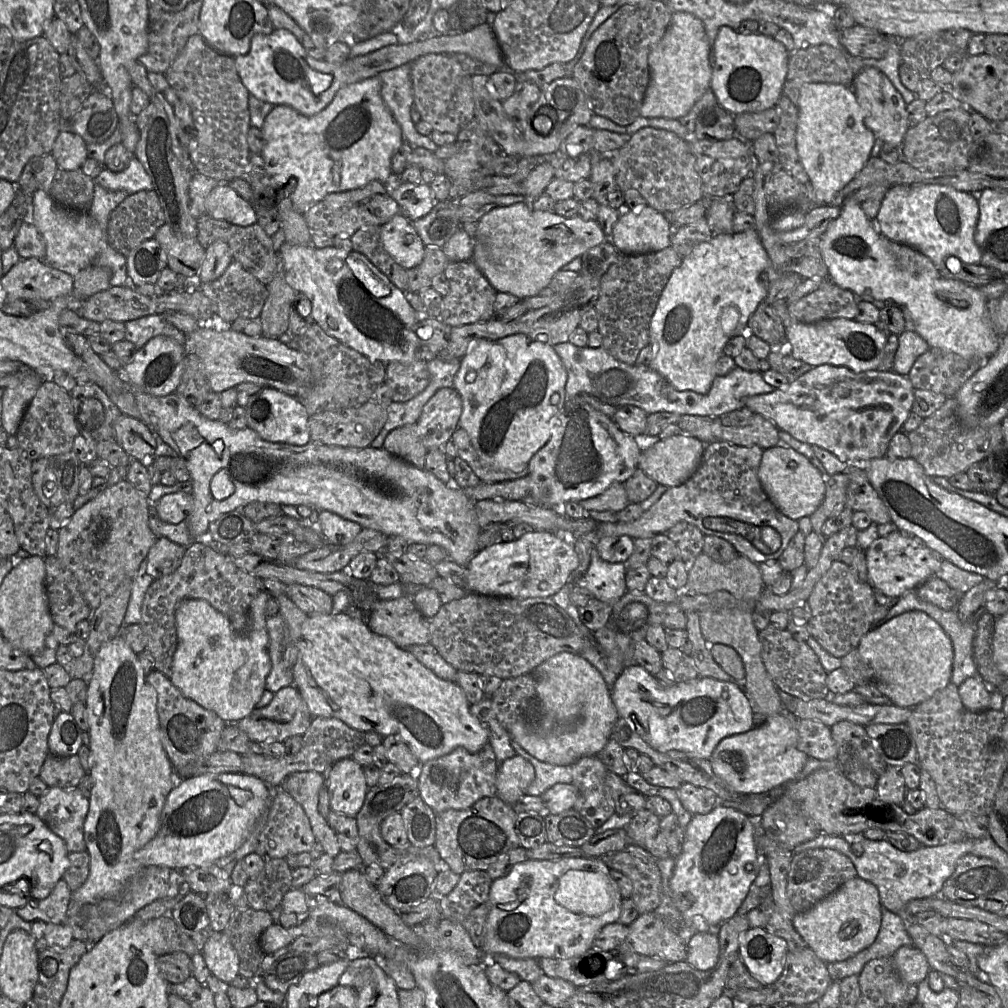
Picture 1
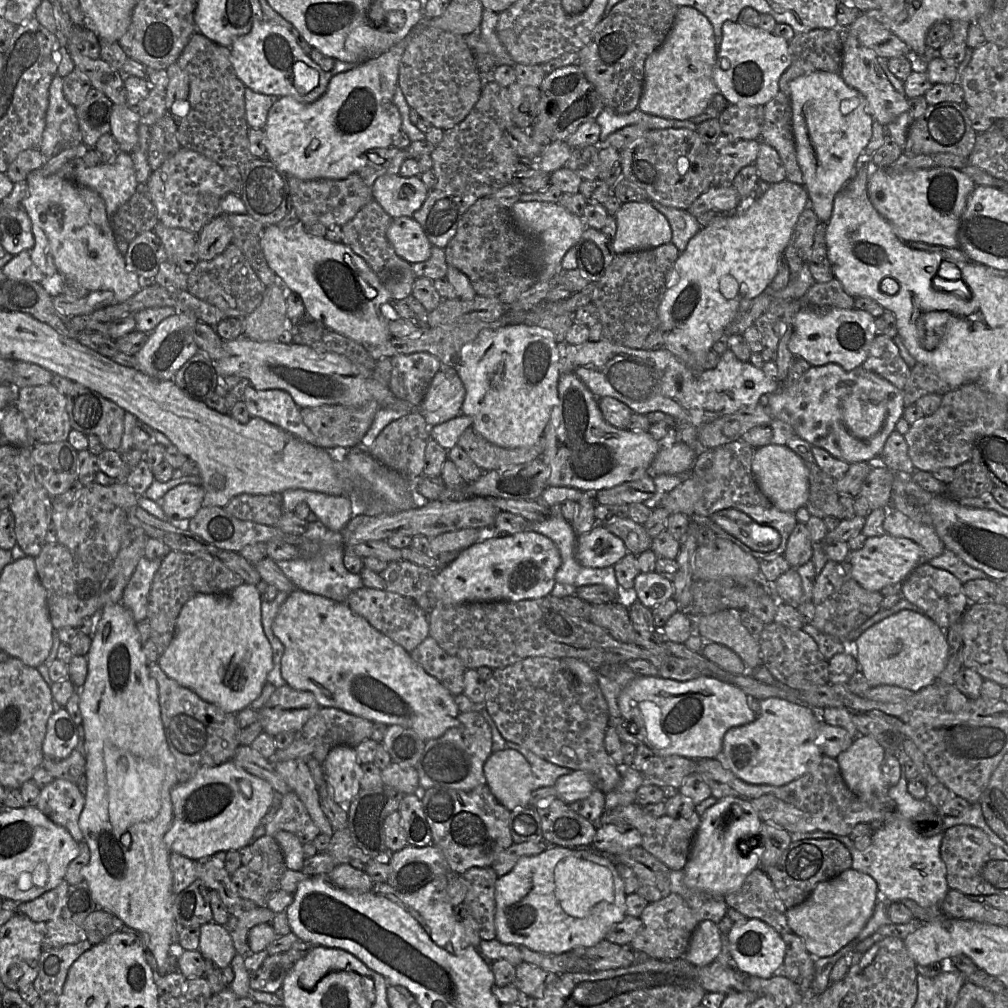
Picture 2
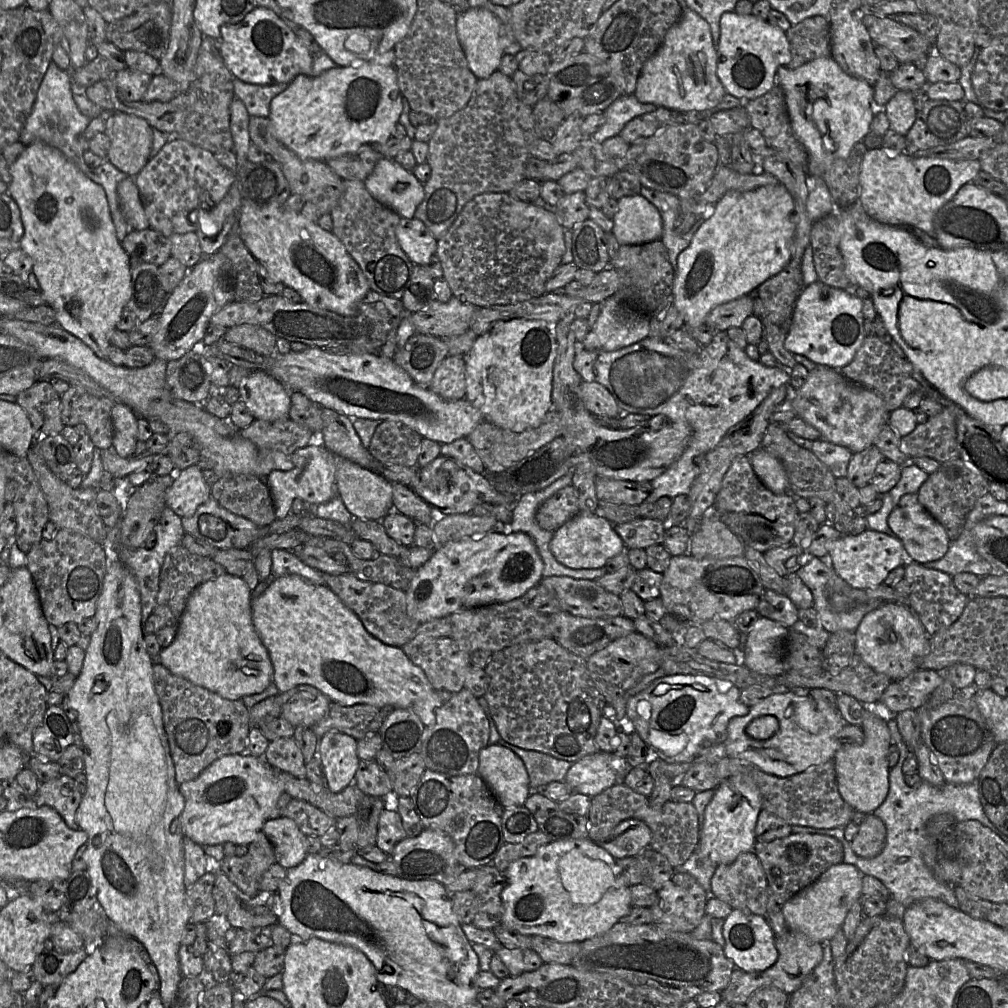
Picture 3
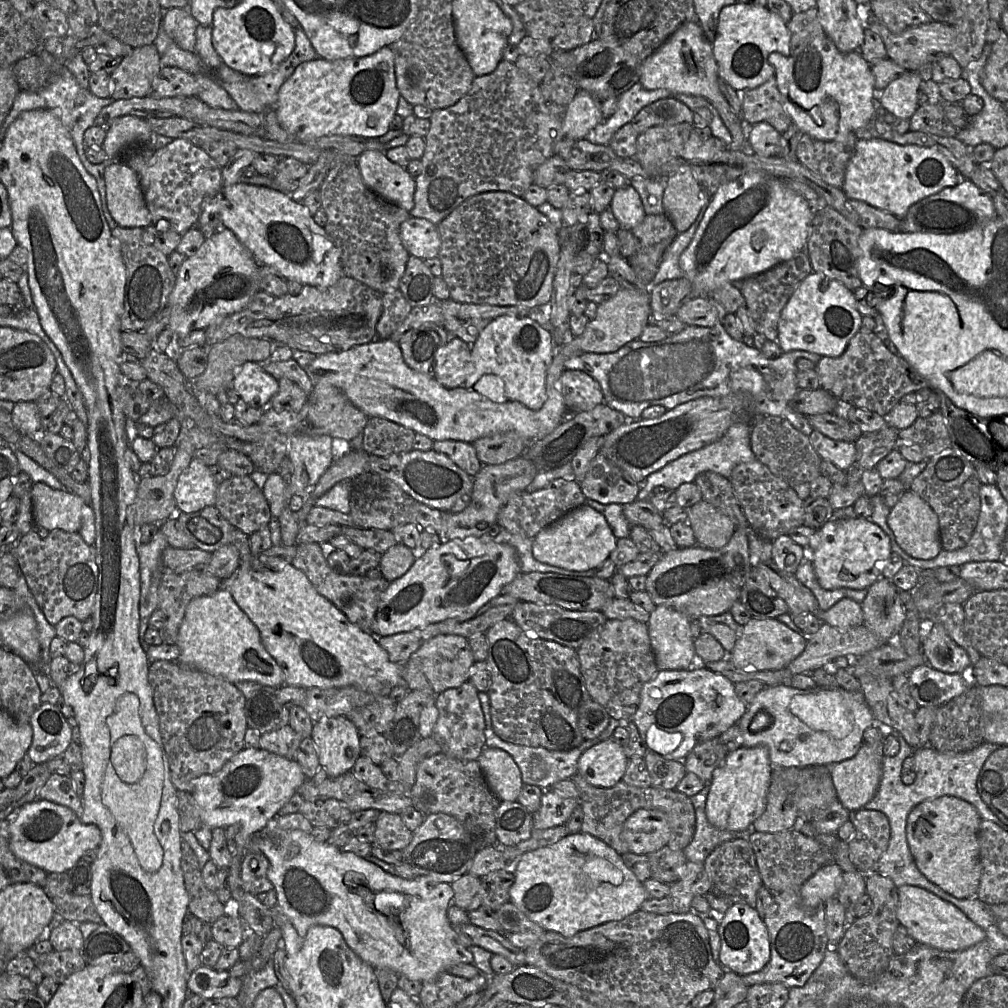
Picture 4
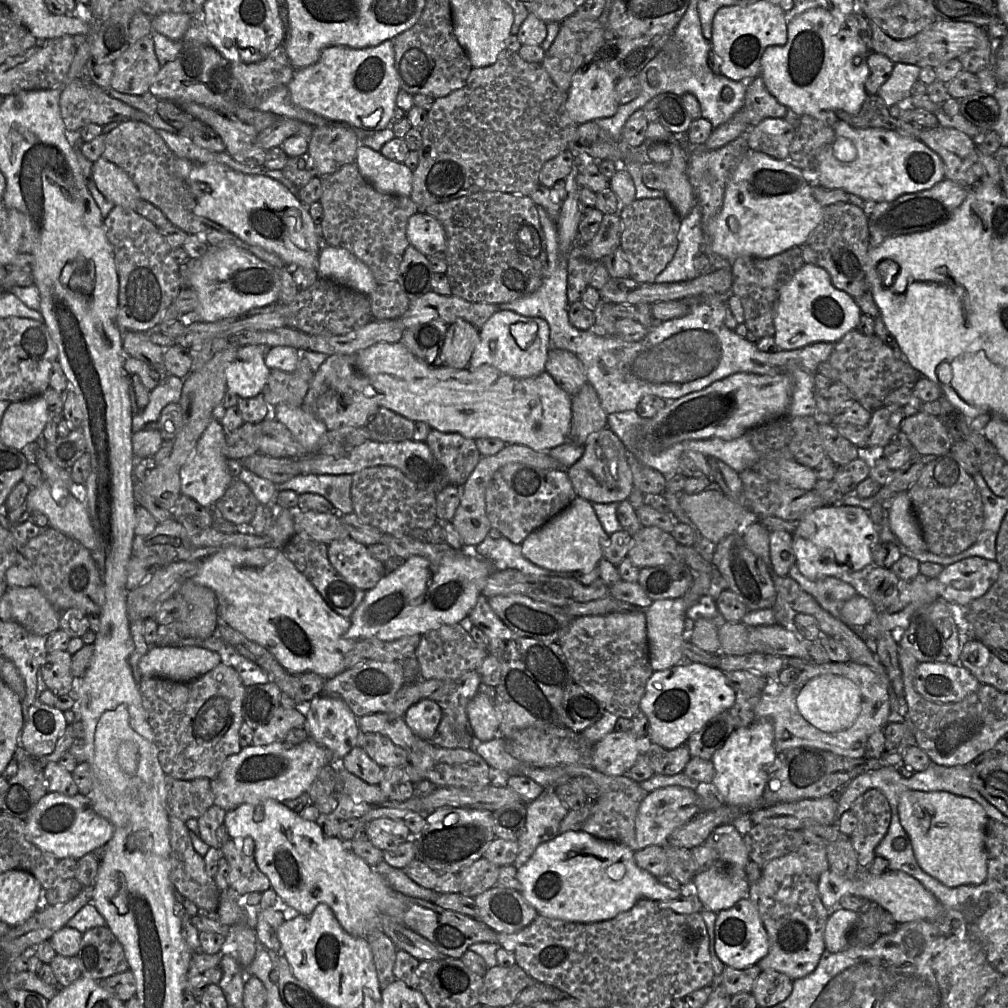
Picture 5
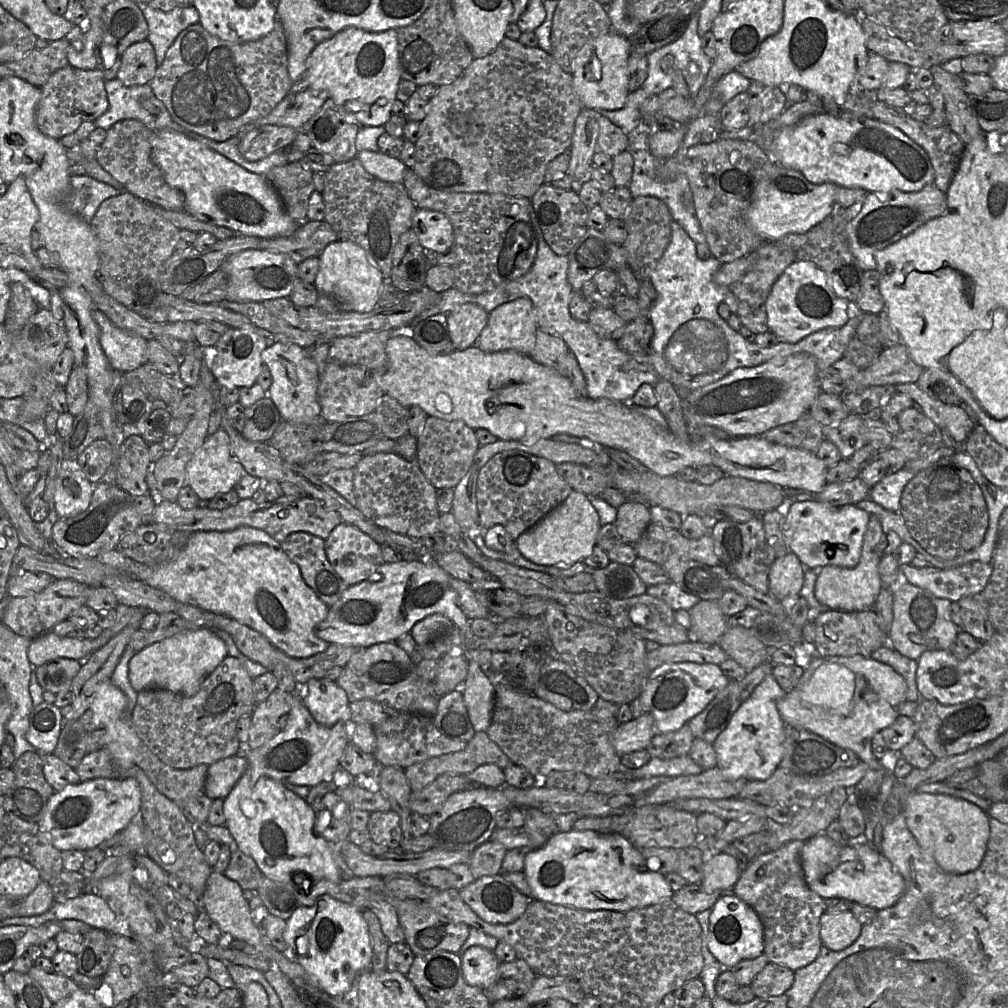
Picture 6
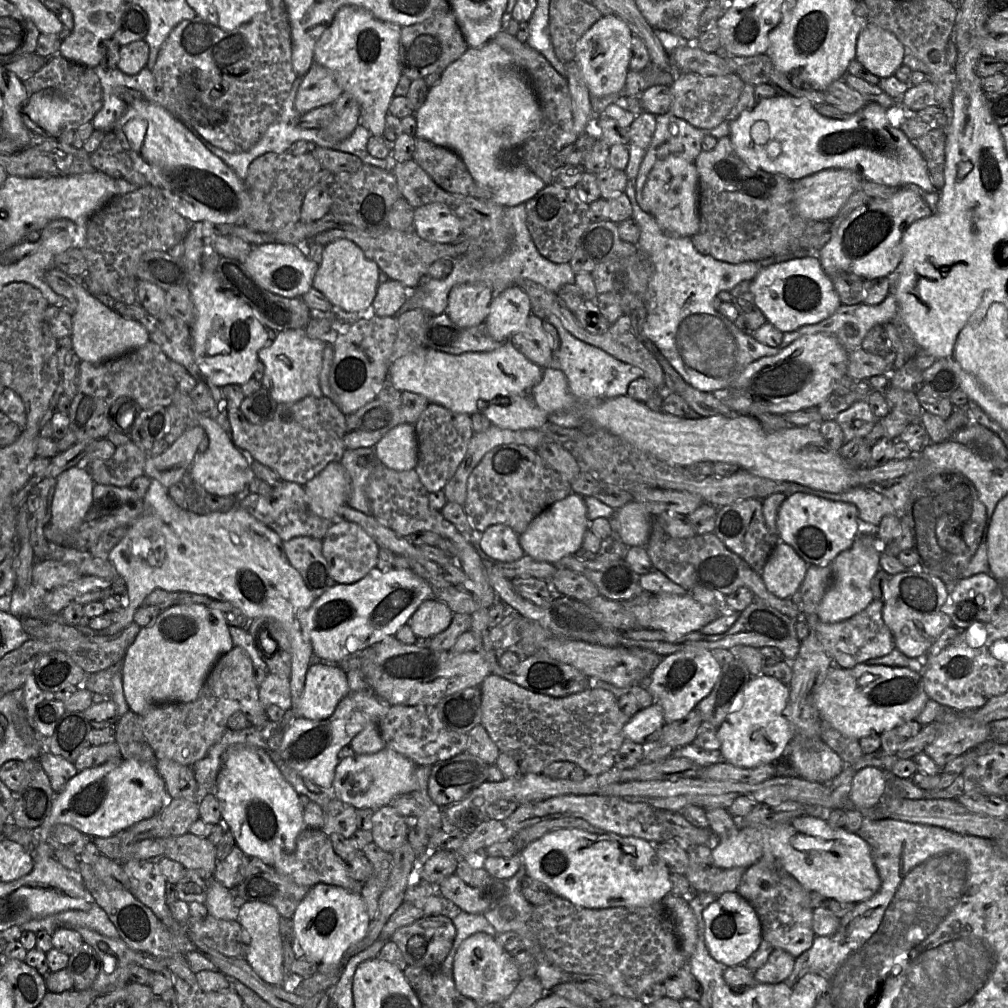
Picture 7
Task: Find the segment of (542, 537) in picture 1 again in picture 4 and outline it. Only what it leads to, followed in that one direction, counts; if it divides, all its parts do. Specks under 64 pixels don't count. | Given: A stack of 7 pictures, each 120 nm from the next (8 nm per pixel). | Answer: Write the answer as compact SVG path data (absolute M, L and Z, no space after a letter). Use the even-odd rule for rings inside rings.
M487 535L467 537L463 540L443 540L437 546L425 551L416 551L417 558L411 568L400 578L391 581L382 594L375 619L372 624L374 636L390 636L424 628L427 625L475 613L483 605L502 594L503 588L520 573L516 550L505 543L495 543Z

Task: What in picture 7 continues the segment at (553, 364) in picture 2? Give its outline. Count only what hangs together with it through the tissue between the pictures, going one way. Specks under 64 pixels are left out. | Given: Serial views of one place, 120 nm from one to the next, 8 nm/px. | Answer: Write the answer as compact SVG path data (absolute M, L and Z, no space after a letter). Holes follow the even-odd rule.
M513 285L494 297L485 324L492 338L504 343L526 327L531 314L528 295Z

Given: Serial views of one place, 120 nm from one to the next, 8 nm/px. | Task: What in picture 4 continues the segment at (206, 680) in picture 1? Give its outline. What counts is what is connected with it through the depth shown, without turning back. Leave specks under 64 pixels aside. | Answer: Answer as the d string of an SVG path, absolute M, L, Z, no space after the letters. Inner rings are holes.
M227 589L191 600L185 610L175 643L180 650L177 662L220 676L229 682L254 681L276 689L284 685L284 674L265 649L259 631L237 605Z

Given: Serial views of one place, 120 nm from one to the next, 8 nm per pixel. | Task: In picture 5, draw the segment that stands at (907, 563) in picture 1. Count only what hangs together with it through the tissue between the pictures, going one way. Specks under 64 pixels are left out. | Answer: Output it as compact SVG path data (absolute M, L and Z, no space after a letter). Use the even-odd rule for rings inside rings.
M823 505L806 513L792 534L796 564L802 574L812 580L825 577L847 577L870 566L872 550L880 535L868 512L858 506Z

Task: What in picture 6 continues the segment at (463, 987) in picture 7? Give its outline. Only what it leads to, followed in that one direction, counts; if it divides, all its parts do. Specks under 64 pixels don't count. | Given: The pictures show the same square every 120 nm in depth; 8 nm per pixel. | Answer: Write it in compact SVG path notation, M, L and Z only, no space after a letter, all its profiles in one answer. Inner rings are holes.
M471 946L462 956L462 970L466 981L482 989L487 989L497 980L499 966L495 953L483 946Z

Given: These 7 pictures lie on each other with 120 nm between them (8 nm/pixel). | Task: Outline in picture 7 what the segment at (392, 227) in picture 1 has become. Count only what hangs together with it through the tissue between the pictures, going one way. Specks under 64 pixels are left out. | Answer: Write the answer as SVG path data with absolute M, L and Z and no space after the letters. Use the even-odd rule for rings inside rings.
M440 203L414 208L414 231L423 239L436 243L452 243L463 233L460 219Z

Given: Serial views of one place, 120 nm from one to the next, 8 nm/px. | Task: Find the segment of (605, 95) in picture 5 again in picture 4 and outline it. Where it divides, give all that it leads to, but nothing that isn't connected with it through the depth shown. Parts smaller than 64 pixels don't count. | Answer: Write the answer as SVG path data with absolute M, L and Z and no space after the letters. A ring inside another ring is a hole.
M578 90L563 115L565 138L587 139L593 128L604 121L601 103L589 92Z

